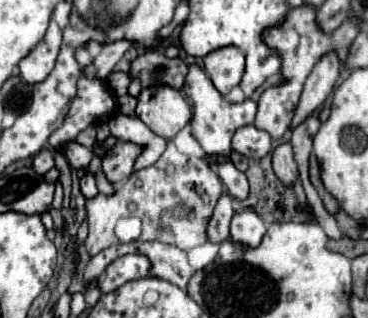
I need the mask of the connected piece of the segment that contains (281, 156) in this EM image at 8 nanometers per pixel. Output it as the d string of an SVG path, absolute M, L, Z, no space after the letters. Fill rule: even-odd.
M280 143L280 145L274 149L272 165L274 165L276 177L278 177L284 185L292 185L292 183L296 181L298 167L296 167L296 163L294 163L294 155L292 155L292 145L290 145L290 143Z

